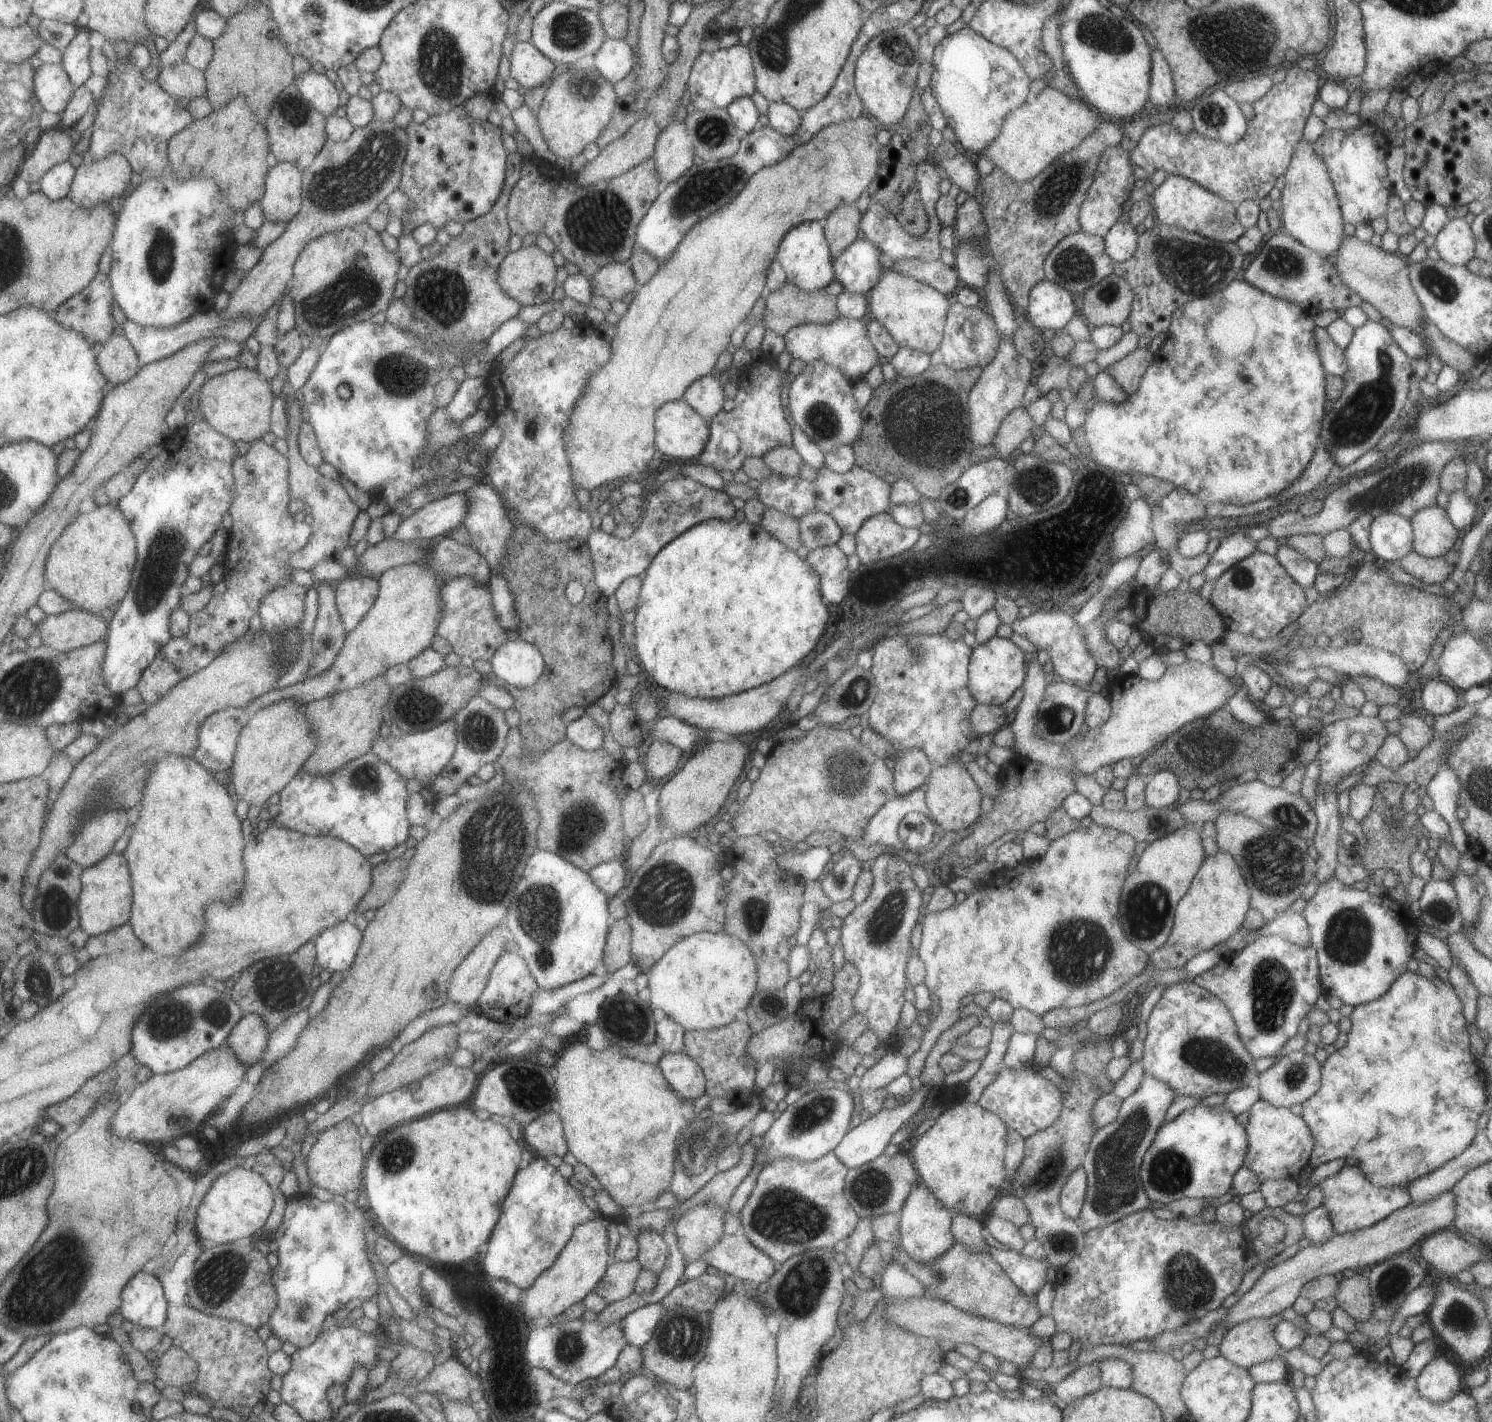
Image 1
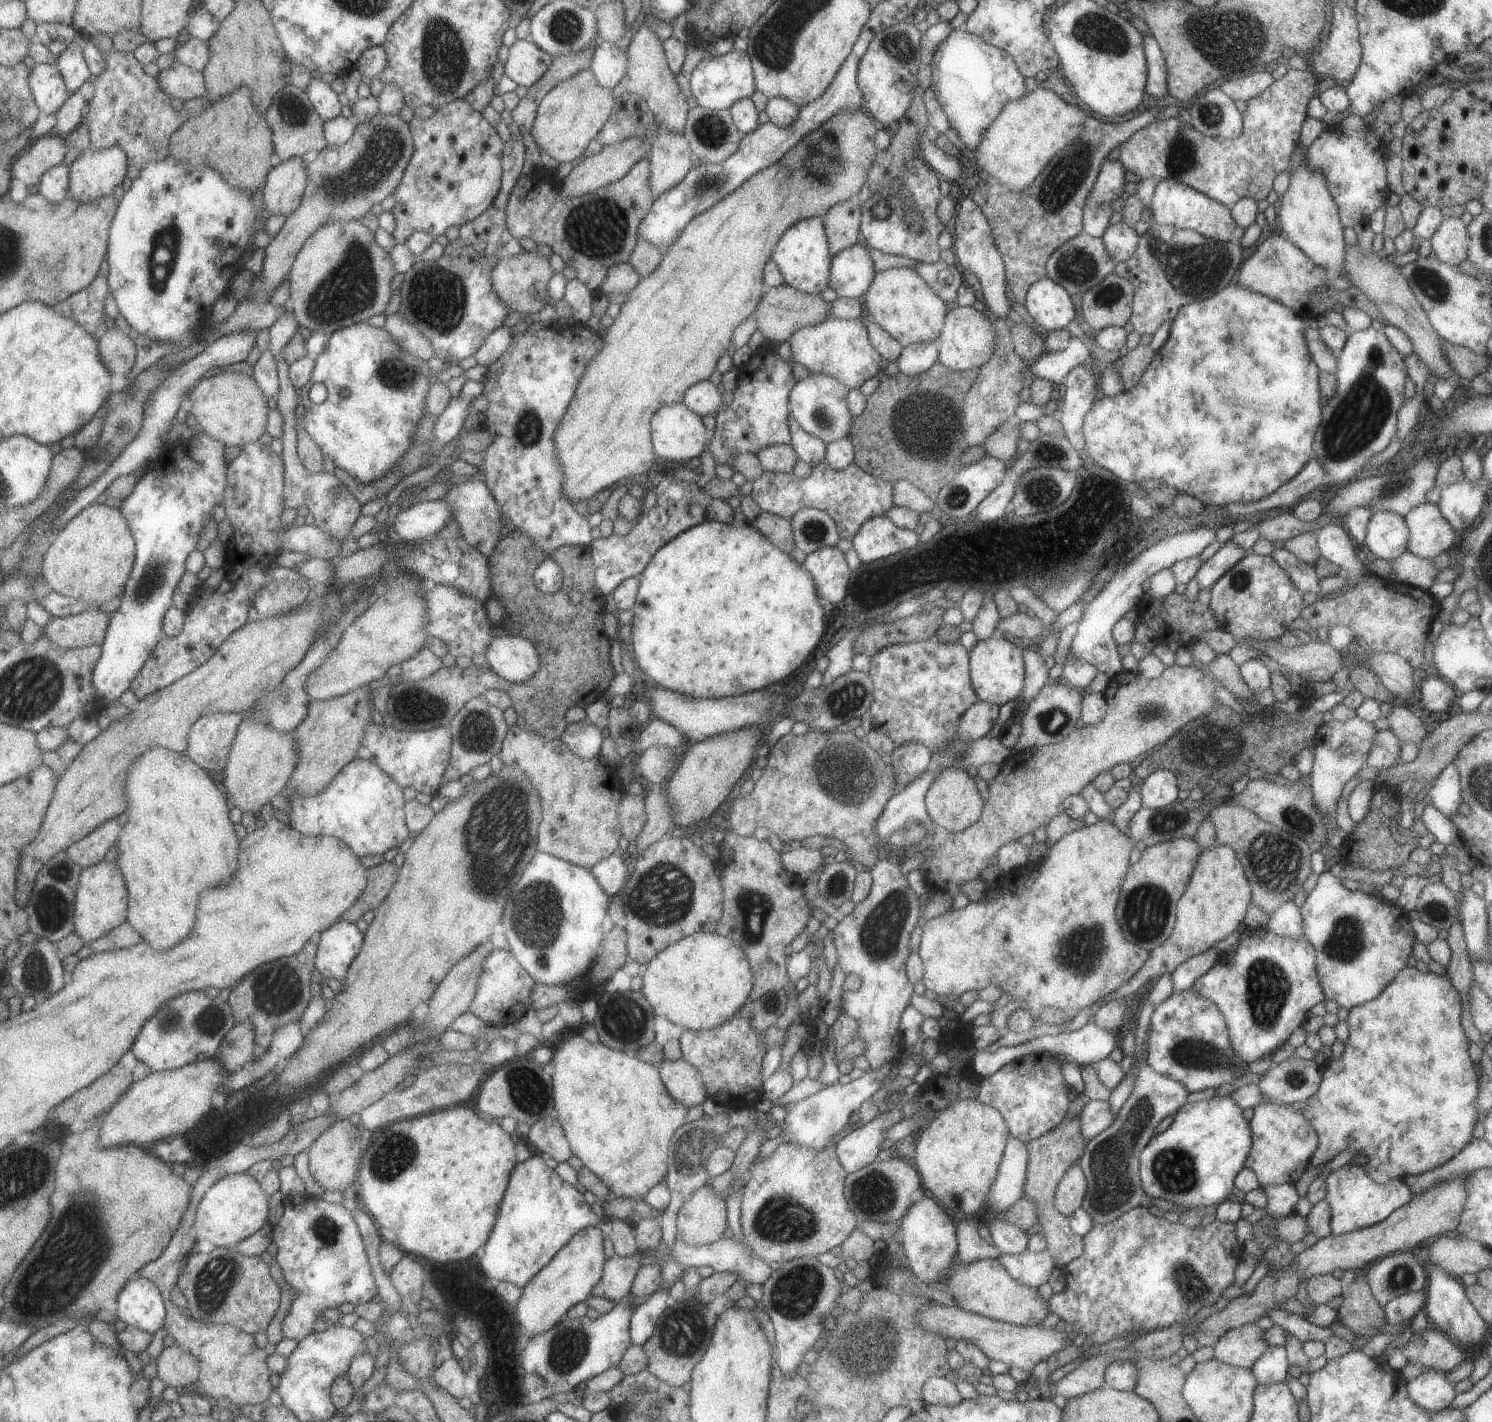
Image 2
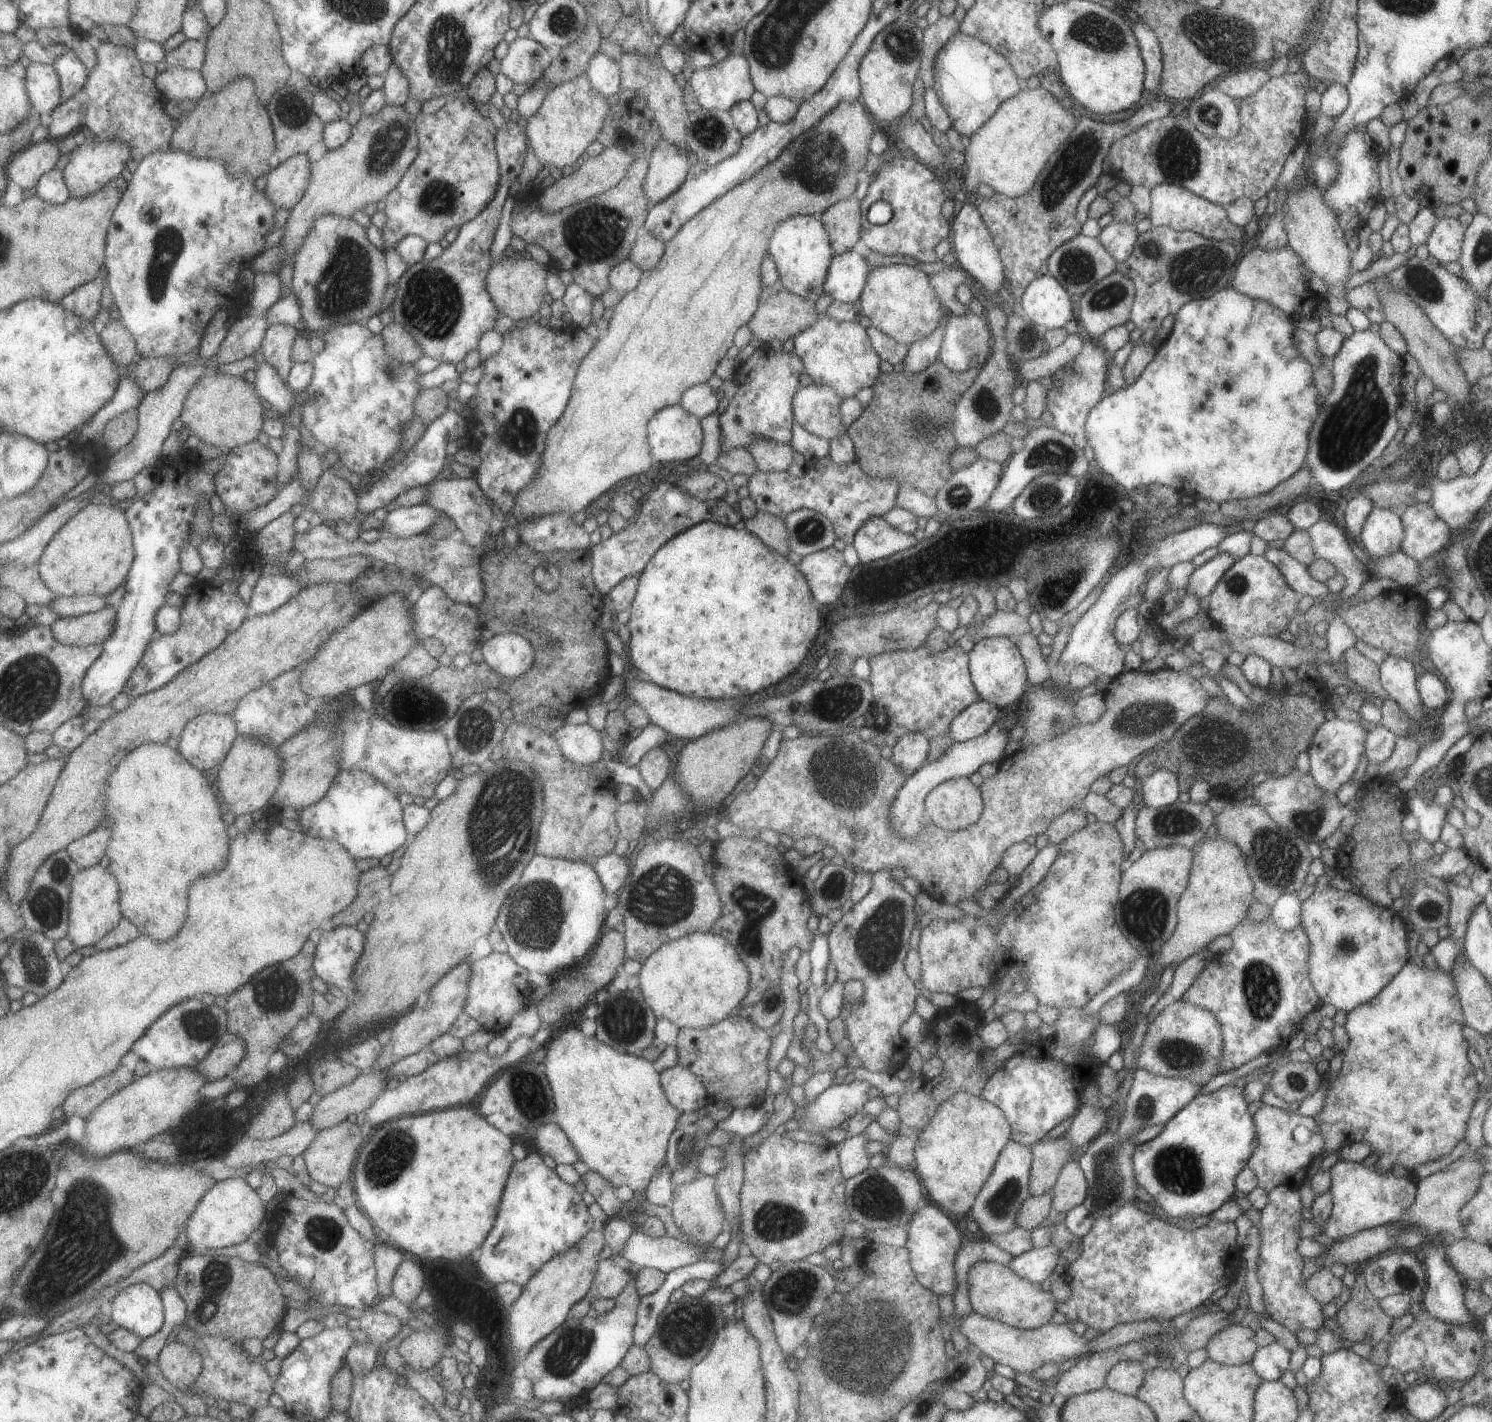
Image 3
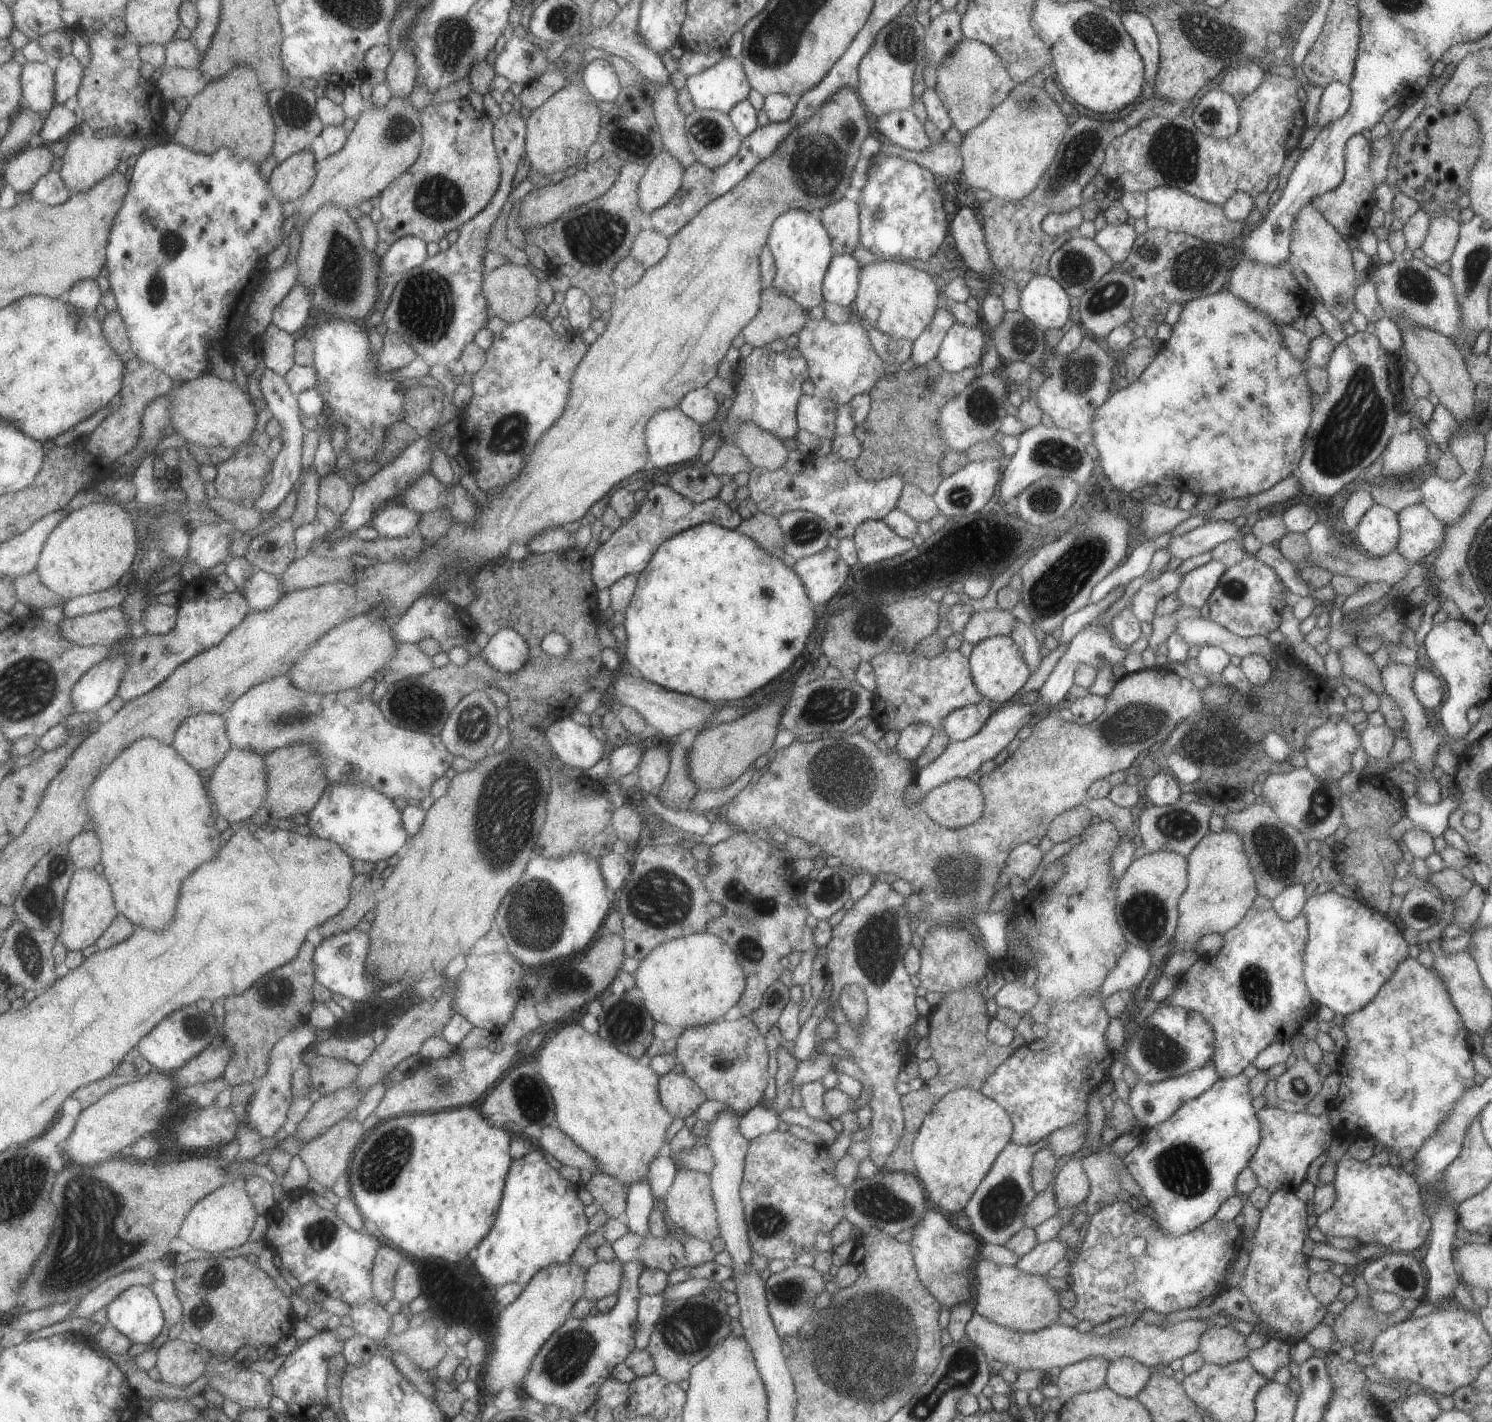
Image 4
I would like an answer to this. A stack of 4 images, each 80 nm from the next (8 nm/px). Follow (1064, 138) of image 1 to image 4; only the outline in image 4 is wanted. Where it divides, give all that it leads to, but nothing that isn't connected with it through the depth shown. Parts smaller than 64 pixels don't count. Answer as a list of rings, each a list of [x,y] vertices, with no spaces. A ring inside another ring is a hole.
[[[1025,82],[1014,84],[1003,102],[995,106],[983,122],[963,135],[960,146],[962,169],[957,181],[961,182],[968,193],[976,188],[982,188],[987,190],[992,197],[1008,201],[1016,201],[1027,196],[1035,188],[1036,182],[1051,162],[1069,126],[1070,120],[1066,120],[1065,117],[1059,105],[1045,90],[1025,84]]]

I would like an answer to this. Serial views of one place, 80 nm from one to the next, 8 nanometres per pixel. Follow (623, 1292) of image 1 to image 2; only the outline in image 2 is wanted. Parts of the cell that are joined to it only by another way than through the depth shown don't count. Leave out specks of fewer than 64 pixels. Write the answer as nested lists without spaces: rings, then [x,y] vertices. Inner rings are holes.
[[[613,1255],[603,1262],[601,1278],[597,1280],[590,1295],[619,1302],[623,1296],[629,1294],[635,1274],[640,1268],[638,1258]]]

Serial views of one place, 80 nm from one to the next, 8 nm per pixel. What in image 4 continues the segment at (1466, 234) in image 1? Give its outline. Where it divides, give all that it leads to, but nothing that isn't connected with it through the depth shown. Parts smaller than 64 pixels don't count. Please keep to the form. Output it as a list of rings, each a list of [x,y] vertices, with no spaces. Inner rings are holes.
[[[1431,217],[1421,250],[1437,264],[1449,260],[1458,241],[1459,229],[1460,222],[1453,217]]]

